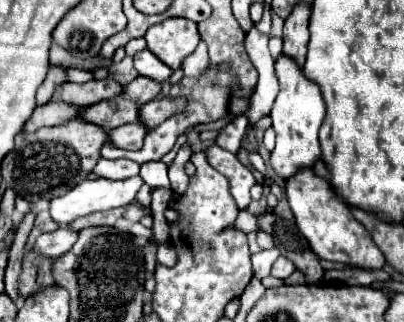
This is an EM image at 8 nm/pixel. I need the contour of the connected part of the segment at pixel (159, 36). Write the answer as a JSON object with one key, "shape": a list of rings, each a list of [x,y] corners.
{"shape":[[[173,17],[159,25],[149,27],[145,33],[147,49],[155,53],[165,65],[171,69],[181,69],[181,63],[187,55],[195,51],[199,45],[199,33],[197,23]]]}

